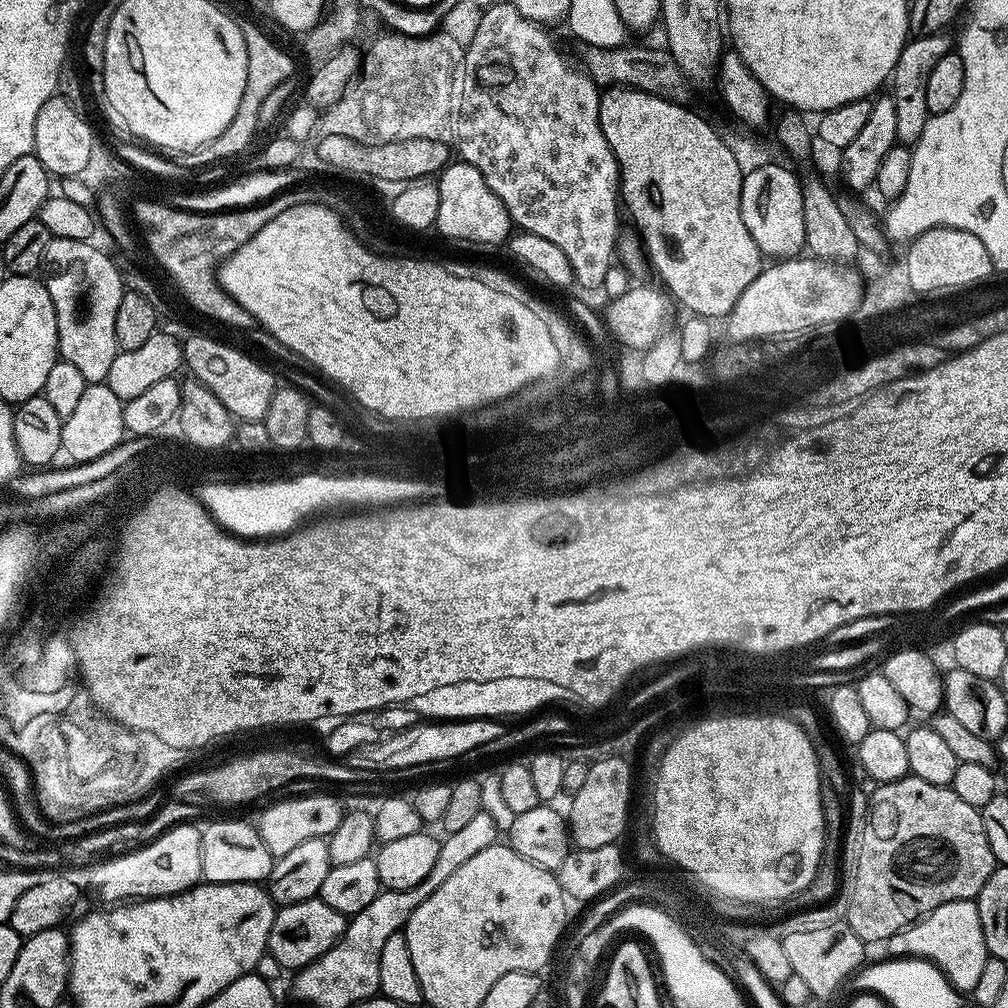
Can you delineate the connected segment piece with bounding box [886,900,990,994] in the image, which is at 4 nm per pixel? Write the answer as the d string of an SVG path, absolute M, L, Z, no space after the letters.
M955 900L938 906L903 932L891 936L886 941L886 948L889 957L915 957L936 965L961 994L971 994L974 986L978 986L978 977L990 959L986 934L982 934L982 918L975 900Z

